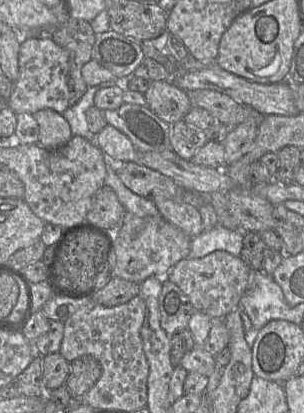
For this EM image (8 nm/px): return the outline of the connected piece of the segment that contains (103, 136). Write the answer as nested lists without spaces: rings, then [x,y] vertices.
[[[107,124],[97,135],[97,146],[116,163],[135,162],[136,149],[126,135]]]

